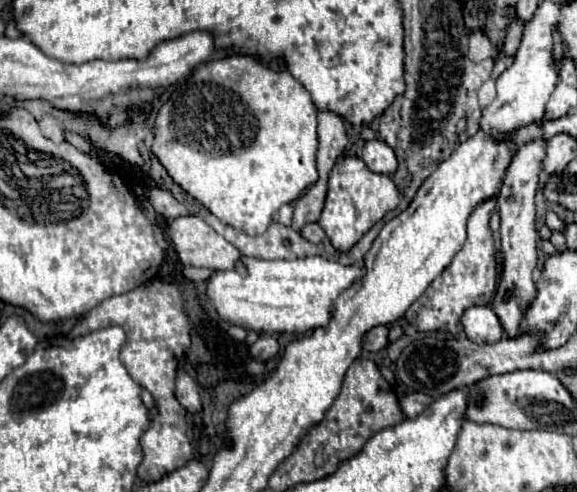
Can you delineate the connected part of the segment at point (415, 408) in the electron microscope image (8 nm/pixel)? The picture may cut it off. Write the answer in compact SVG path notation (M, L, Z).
M415 392L415 394L407 394L401 398L401 408L405 412L407 418L415 418L427 404L427 398L423 398L425 394L421 392Z

